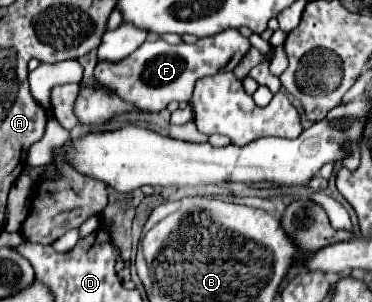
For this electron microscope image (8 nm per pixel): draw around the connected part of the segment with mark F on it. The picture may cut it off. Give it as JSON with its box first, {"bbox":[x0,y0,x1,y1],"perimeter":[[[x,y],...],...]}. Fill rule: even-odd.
{"bbox":[94,29,250,111],"perimeter":[[[226,29],[218,35],[198,39],[198,43],[188,45],[168,45],[162,39],[144,41],[132,55],[118,63],[98,63],[94,69],[94,79],[114,91],[122,101],[136,105],[142,111],[162,111],[170,101],[190,101],[194,83],[206,75],[214,75],[230,63],[230,71],[242,61],[250,51],[250,41],[242,37],[236,29]]]}

